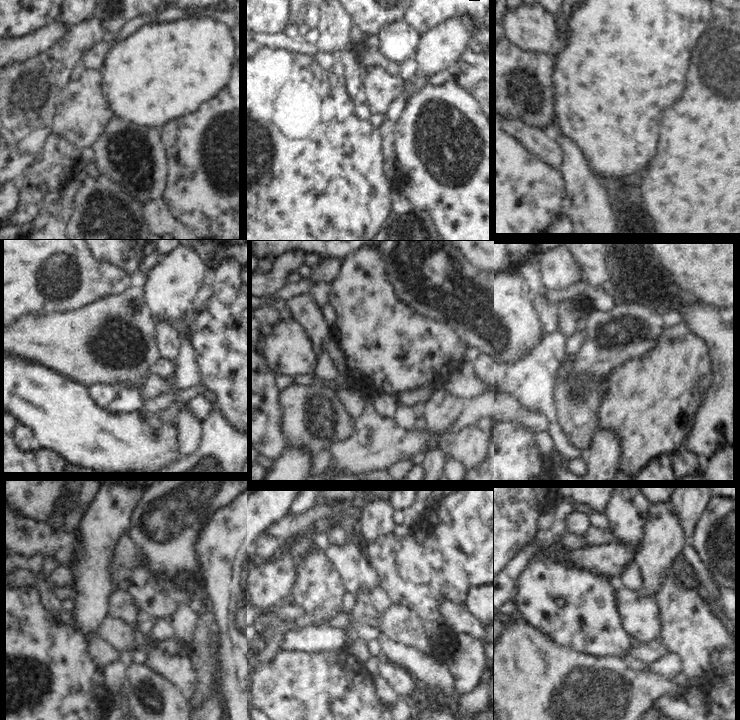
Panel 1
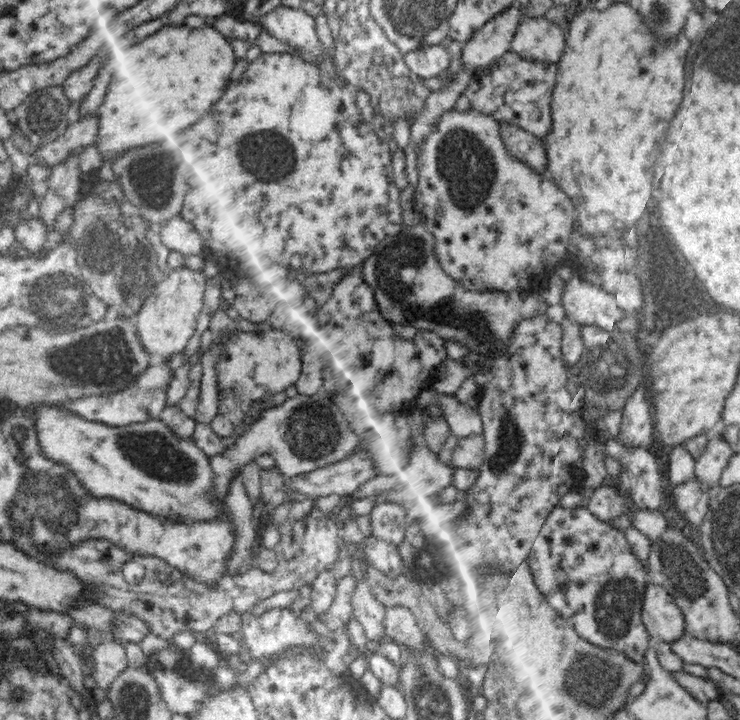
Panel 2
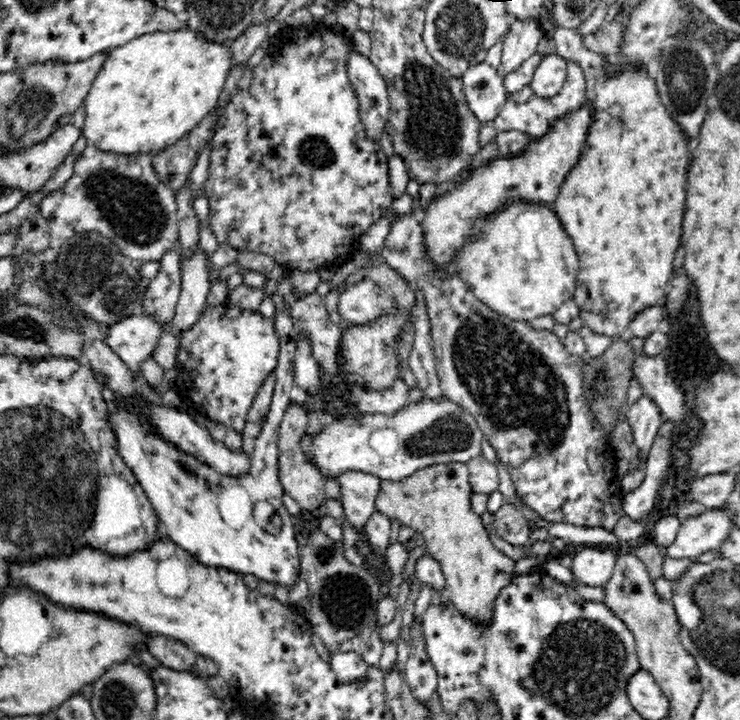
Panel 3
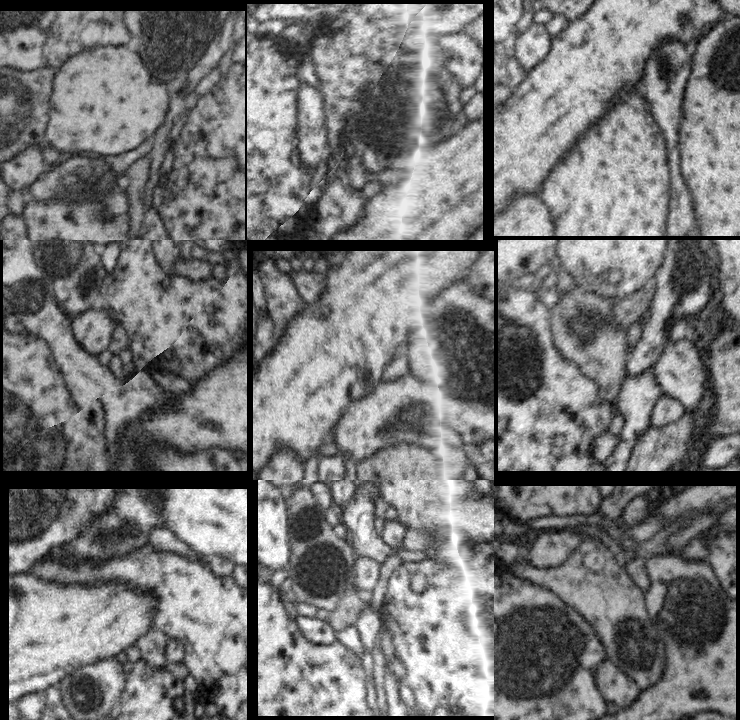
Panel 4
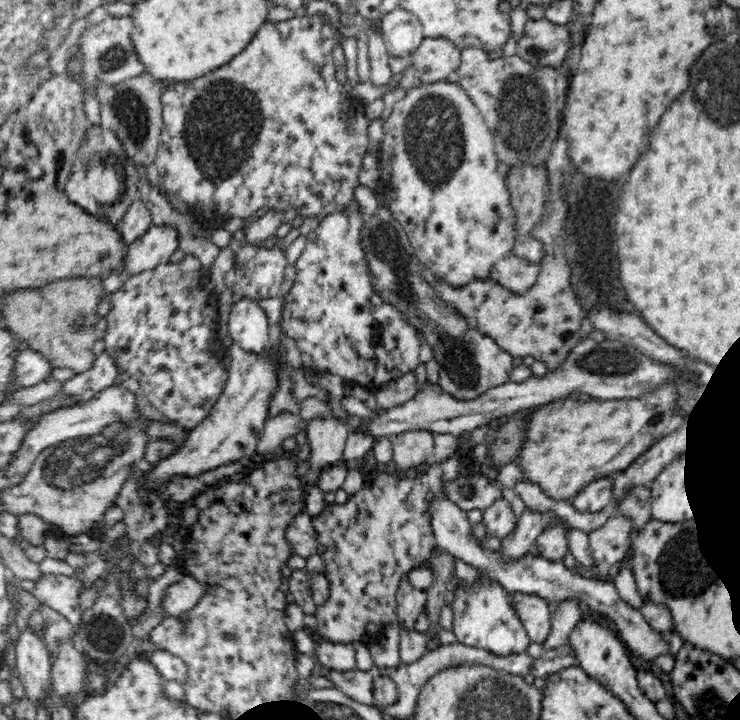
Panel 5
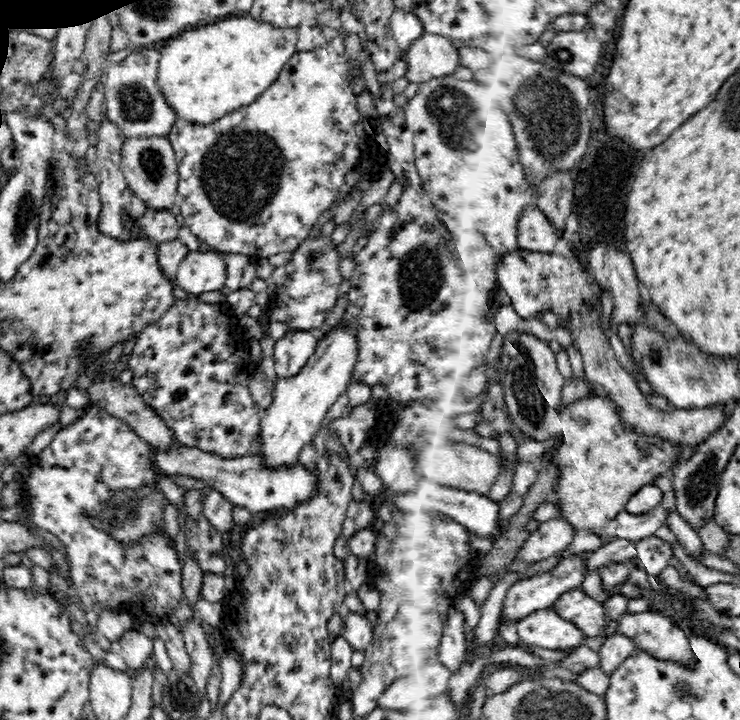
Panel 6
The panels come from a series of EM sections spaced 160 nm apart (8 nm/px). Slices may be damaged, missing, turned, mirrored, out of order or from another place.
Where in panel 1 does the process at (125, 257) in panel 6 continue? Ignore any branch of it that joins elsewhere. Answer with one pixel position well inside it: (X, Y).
(38, 266)

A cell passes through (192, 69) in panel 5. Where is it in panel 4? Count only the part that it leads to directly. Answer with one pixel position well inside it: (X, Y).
(107, 101)

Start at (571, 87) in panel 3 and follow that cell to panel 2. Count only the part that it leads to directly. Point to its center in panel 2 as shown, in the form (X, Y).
(512, 89)

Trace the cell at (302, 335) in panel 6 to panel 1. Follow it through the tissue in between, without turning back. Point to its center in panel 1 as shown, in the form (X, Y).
(289, 349)

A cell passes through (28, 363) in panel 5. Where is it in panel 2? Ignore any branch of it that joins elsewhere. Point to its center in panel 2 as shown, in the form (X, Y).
(145, 399)

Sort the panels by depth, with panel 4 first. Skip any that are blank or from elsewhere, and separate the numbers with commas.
4, 3, 2, 1, 5, 6

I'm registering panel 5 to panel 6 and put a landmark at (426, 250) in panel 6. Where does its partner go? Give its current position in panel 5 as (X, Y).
(367, 234)

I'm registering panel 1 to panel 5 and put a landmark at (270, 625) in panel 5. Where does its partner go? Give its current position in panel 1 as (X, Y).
(352, 673)

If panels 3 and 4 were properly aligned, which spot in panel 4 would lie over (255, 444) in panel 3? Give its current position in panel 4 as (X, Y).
(239, 408)

